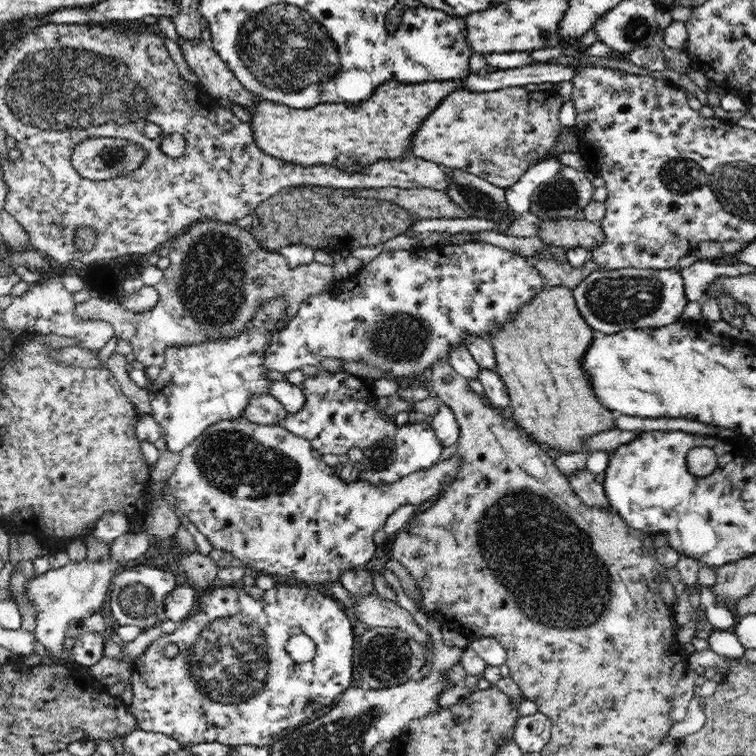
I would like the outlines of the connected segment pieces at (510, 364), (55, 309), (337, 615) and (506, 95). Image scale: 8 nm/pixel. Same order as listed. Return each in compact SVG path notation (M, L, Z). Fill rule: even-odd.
M550 284L531 302L526 302L511 322L504 322L502 328L491 335L490 344L497 360L496 374L508 389L510 411L513 418L518 420L517 426L534 436L537 443L548 444L550 448L562 452L592 452L584 445L586 438L601 434L604 430L616 429L614 420L617 414L600 403L592 387L592 378L583 368L584 354L596 336L595 330L584 321L576 307L572 289Z
M52 276L47 280L40 280L31 285L30 289L21 296L13 297L12 303L3 310L3 324L12 332L19 335L26 333L58 334L77 340L77 345L87 348L92 352L100 352L106 342L115 337L114 327L101 320L82 320L75 315L77 304L73 301L73 295L64 285L62 278Z
M277 580L276 586L269 590L265 590L261 599L254 599L244 591L243 586L218 586L211 590L206 590L197 596L196 603L197 612L193 612L192 618L185 619L185 622L177 624L176 629L172 633L162 633L158 640L154 640L146 652L131 662L131 678L133 698L130 704L130 710L138 722L138 729L146 732L159 732L165 734L183 745L200 744L207 742L219 742L223 745L230 746L266 746L270 747L274 738L284 733L284 730L298 727L302 722L306 722L308 718L312 718L318 710L324 710L328 706L332 706L338 696L344 693L352 684L352 655L354 646L354 630L352 624L346 616L346 612L336 604L336 600L326 598L324 594L320 594L318 590L312 590L312 587L288 586L287 583L282 583ZM294 634L307 634L312 638L316 646L316 654L312 660L304 663L296 663L292 660L285 644L288 638ZM174 643L179 648L179 653L174 658L165 657L163 650L168 644Z
M508 87L490 92L474 92L468 89L454 90L444 98L444 110L434 110L428 117L428 126L418 130L412 142L412 156L441 164L446 169L465 170L496 186L509 187L518 182L528 167L547 155L559 141L560 108L565 98L554 90L528 91L523 87Z

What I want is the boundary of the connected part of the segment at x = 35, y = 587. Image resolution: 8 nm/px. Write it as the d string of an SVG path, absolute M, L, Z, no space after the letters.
M113 554L106 560L84 559L78 563L69 562L67 565L49 571L30 579L26 588L26 598L36 606L35 638L39 640L52 656L64 656L72 659L71 653L64 650L63 642L66 637L66 627L70 622L80 622L101 610L111 579L124 567Z

